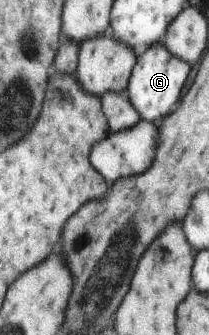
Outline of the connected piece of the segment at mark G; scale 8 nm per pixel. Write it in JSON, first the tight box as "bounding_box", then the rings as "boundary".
{"bounding_box":[124,42,190,122],"boundary":[[[161,42],[153,44],[152,47],[137,56],[124,92],[128,102],[132,104],[132,108],[138,112],[140,120],[156,122],[160,116],[166,116],[172,110],[176,100],[180,98],[188,70],[190,70],[188,64],[180,62],[178,56],[173,56]]]}

